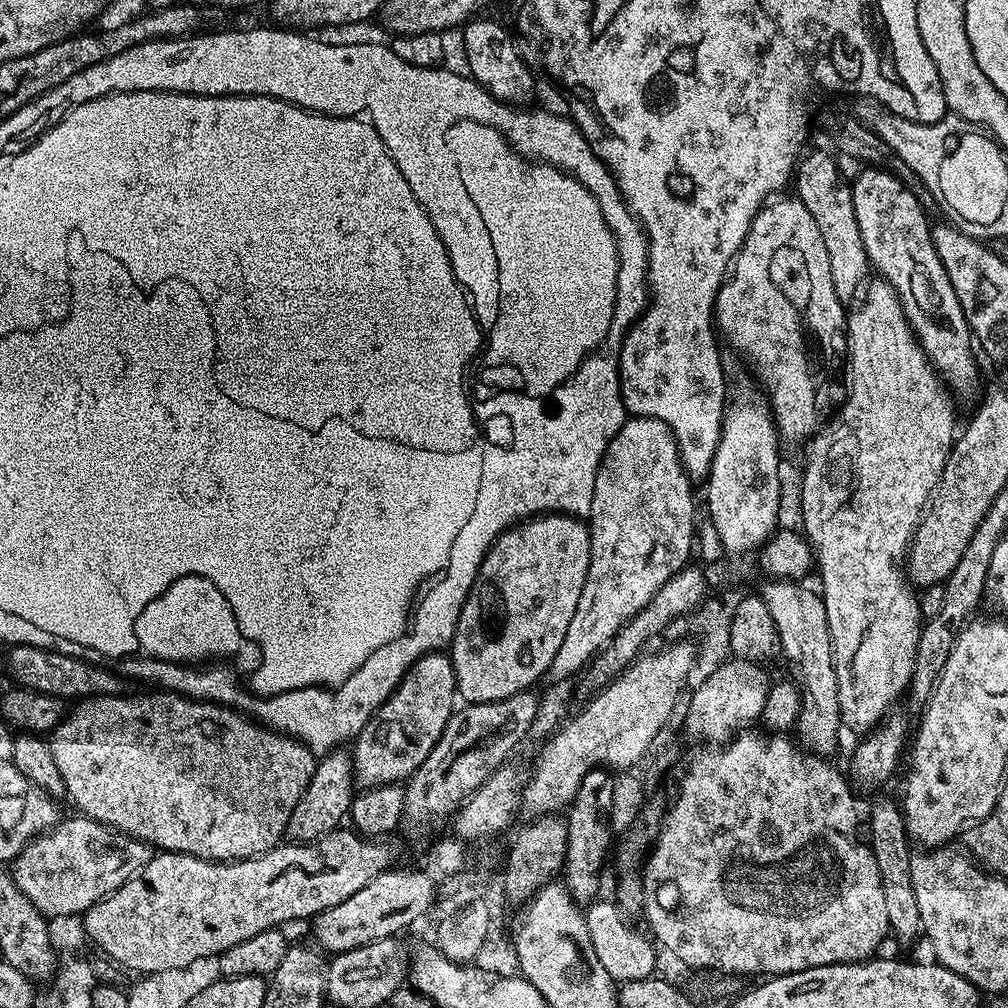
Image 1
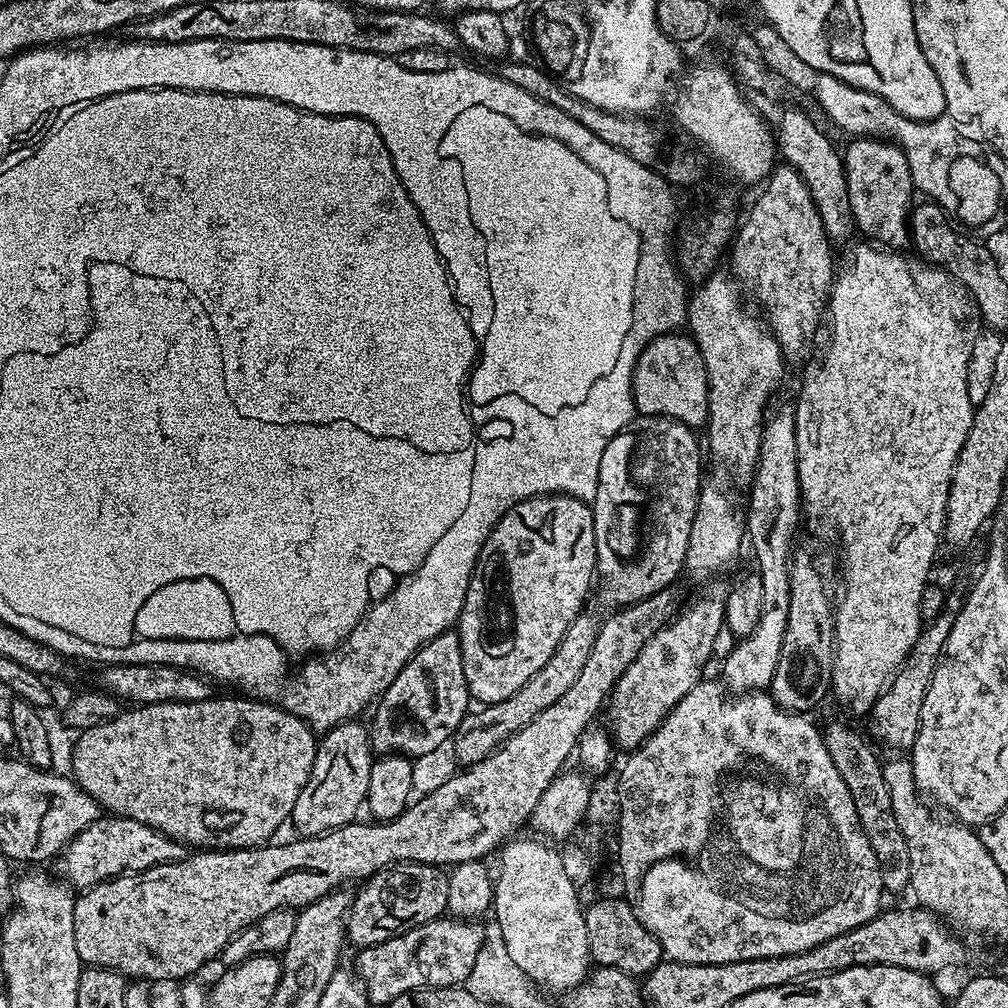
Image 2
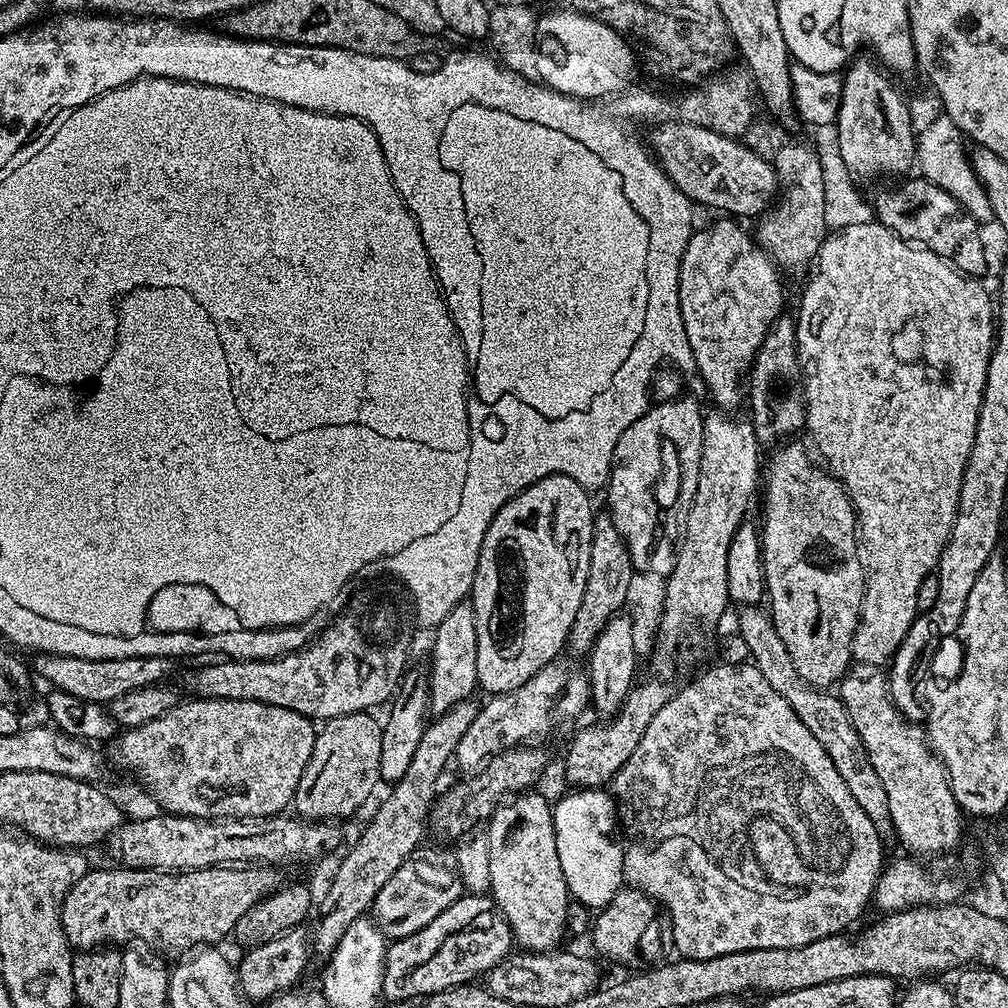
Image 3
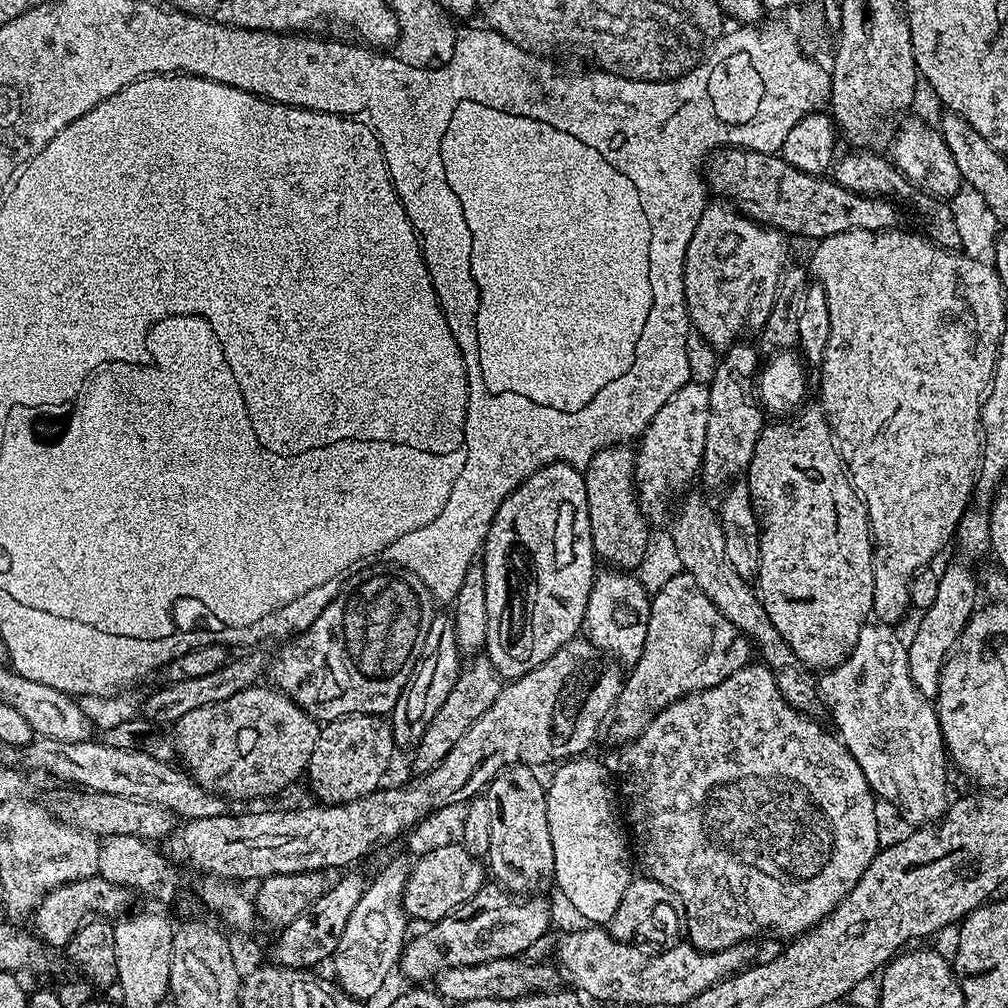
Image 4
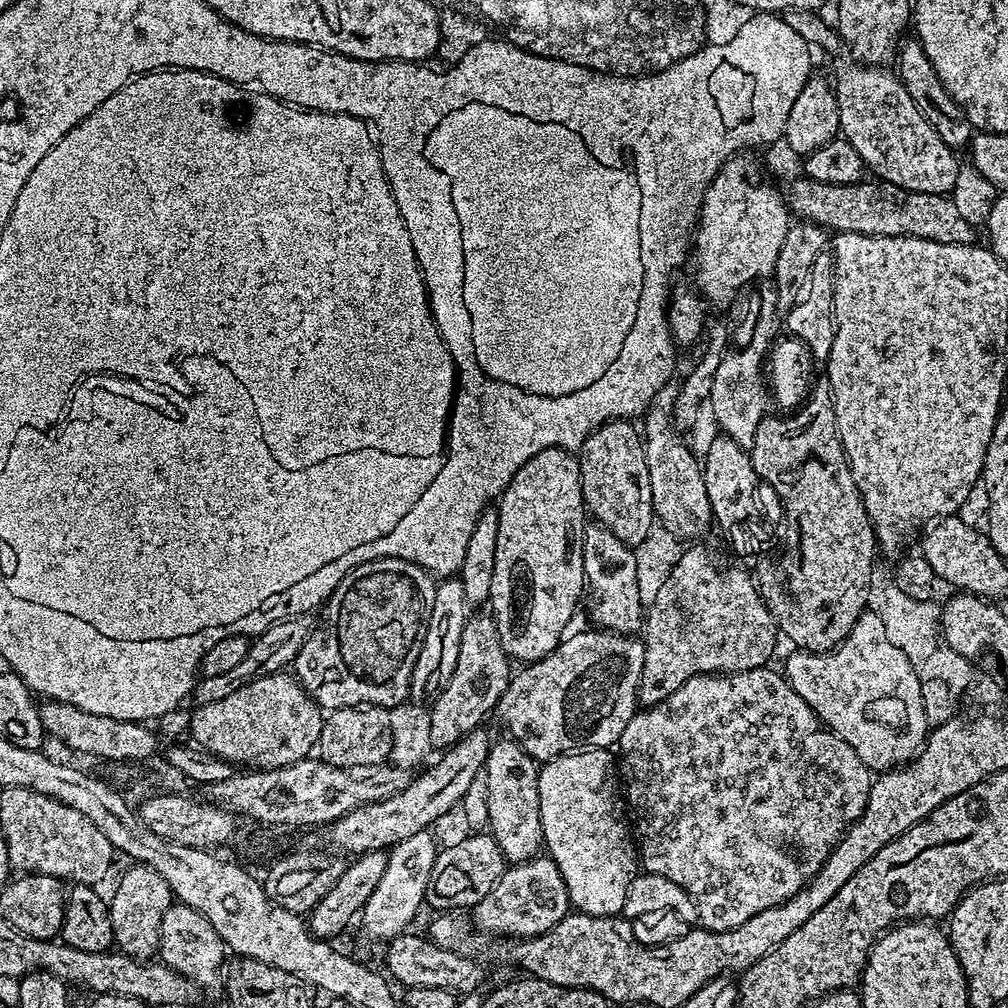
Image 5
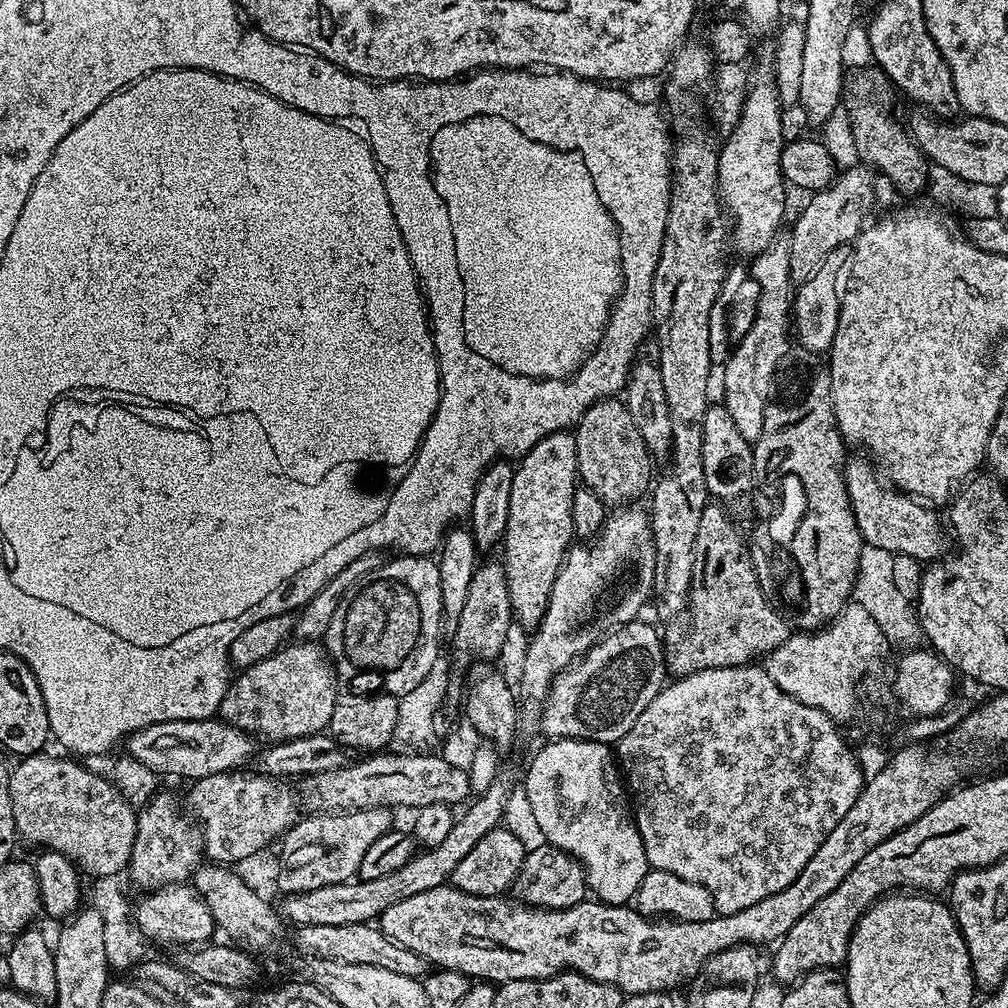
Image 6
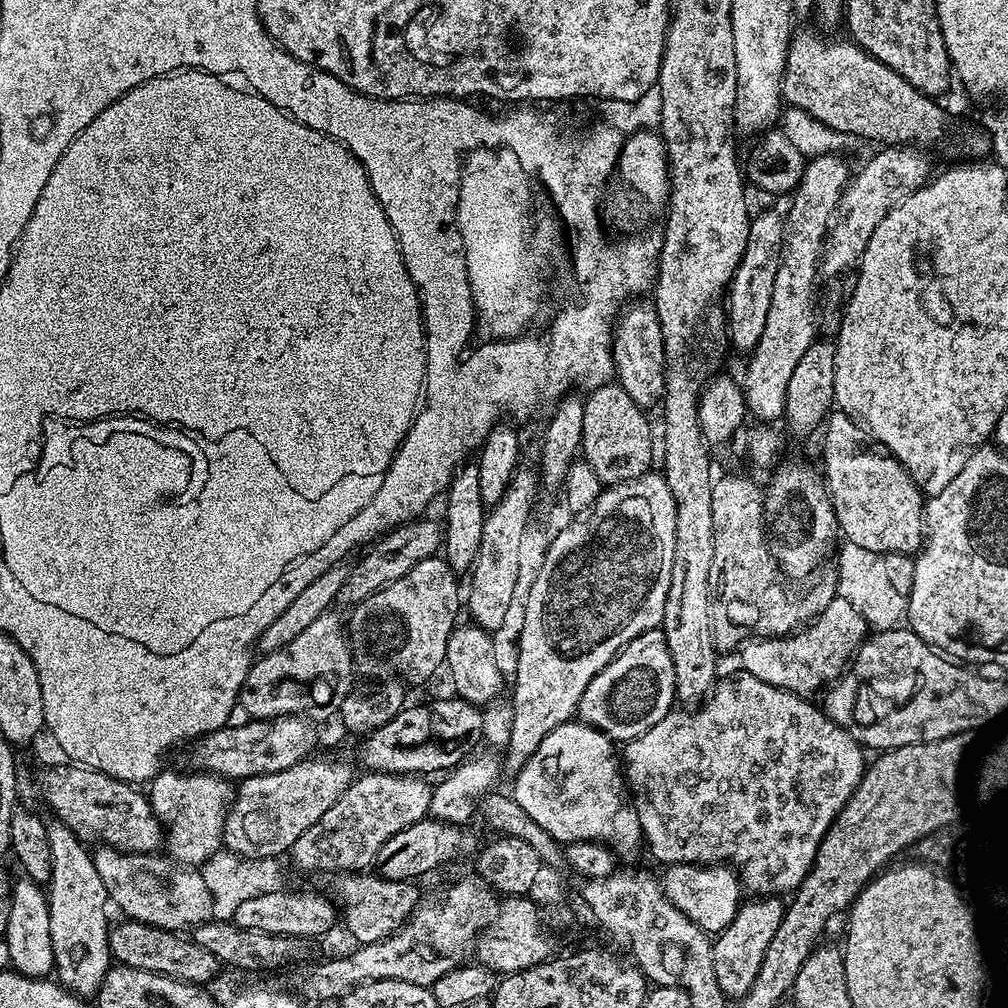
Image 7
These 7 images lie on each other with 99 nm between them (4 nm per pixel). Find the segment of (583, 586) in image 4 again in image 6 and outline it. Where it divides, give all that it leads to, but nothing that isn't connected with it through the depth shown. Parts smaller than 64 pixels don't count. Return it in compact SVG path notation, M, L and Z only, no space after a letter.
M565 430L542 438L542 442L538 442L527 454L519 457L515 470L514 486L510 490L510 518L506 521L506 534L502 545L502 563L515 623L525 630L535 630L540 627L540 620L546 614L554 578L558 578L558 570L564 565L564 558L574 544L572 511L574 494L578 487L575 435Z

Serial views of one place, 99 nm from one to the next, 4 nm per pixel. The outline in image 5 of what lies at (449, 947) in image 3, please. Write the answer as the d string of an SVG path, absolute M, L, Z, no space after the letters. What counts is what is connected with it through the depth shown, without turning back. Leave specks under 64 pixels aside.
M541 854L524 864L511 865L502 878L498 878L494 890L471 908L470 919L481 933L489 932L489 937L530 940L558 926L569 912L570 894L566 878L562 878L562 870L558 870L551 856Z

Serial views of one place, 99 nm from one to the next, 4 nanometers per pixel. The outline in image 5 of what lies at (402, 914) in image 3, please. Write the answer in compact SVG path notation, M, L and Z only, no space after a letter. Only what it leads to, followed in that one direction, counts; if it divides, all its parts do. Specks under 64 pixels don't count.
M471 834L458 846L440 848L425 891L427 907L432 910L471 910L502 878L506 861L496 839L491 834Z

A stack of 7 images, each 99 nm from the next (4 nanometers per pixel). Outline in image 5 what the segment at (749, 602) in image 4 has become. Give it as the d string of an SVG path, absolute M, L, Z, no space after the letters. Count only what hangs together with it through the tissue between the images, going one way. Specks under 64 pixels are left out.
M650 408L643 416L642 436L647 470L650 473L650 490L653 515L668 532L682 542L701 539L708 527L713 527L710 498L706 498L706 484L699 459L682 440L682 435L667 409Z

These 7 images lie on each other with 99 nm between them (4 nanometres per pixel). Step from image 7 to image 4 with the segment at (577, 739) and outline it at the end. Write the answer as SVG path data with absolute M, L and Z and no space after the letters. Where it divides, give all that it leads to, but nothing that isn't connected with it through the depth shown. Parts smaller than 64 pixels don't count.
M569 758L555 769L552 781L547 781L548 821L550 842L554 842L554 884L560 887L568 904L581 916L581 921L594 926L606 926L618 910L620 896L626 894L626 886L634 878L634 854L627 835L620 833L620 824L612 813L612 784L608 772L596 760Z

